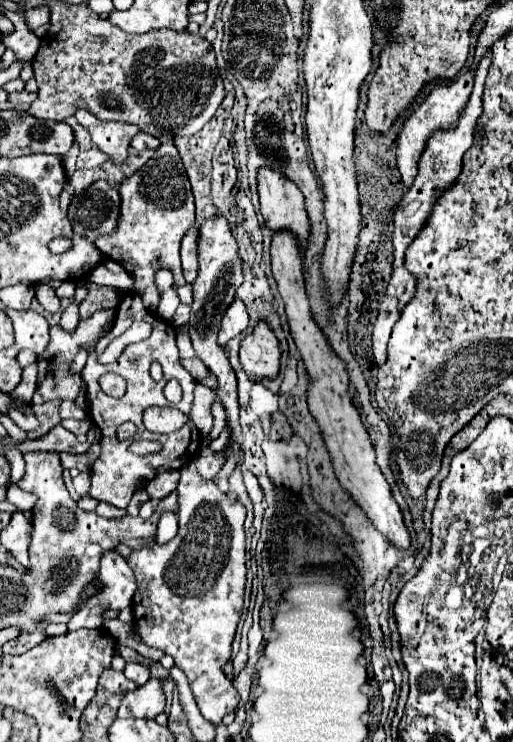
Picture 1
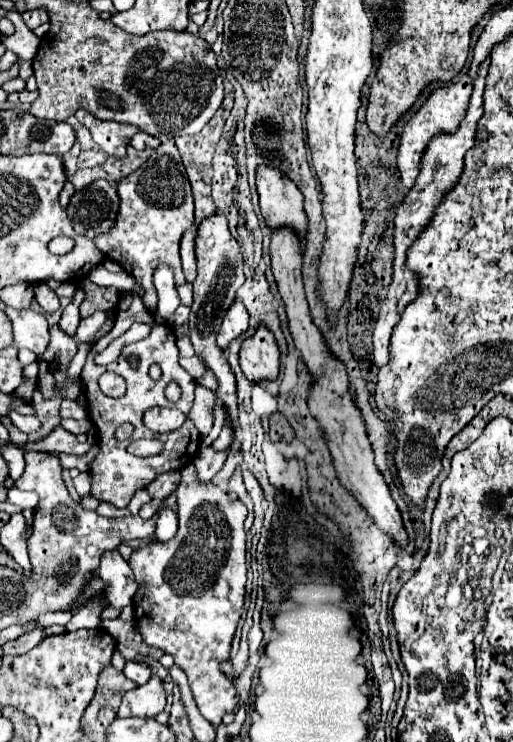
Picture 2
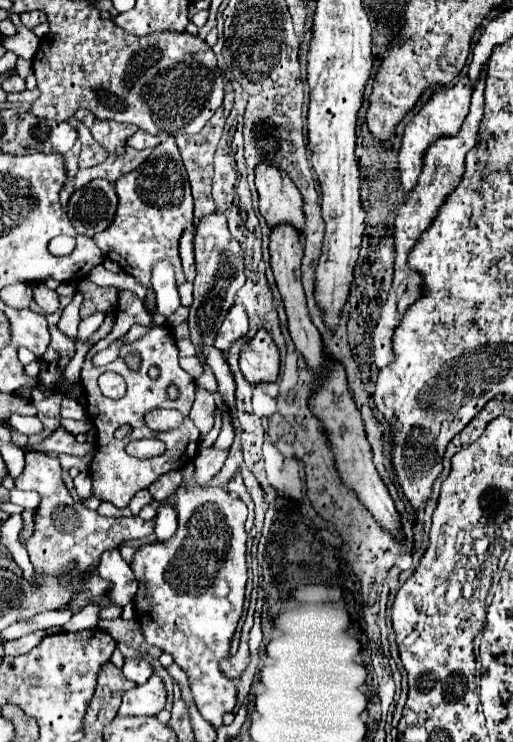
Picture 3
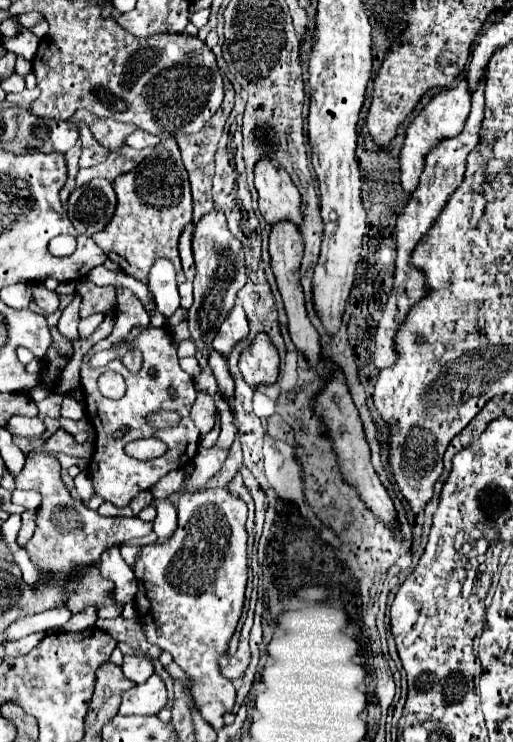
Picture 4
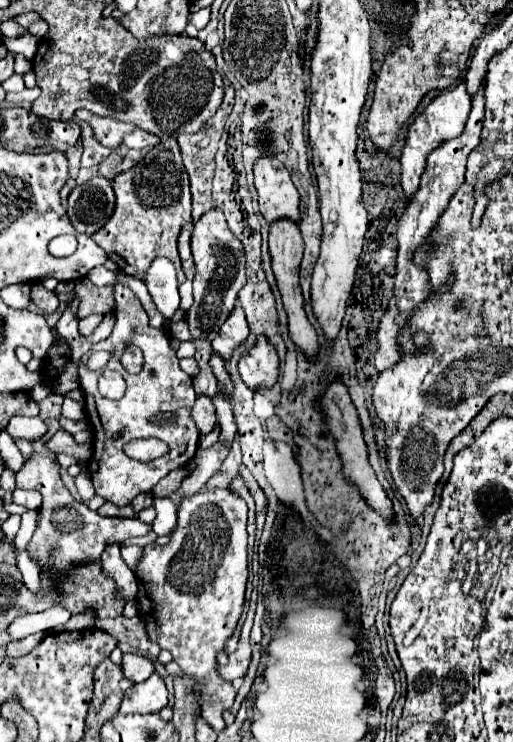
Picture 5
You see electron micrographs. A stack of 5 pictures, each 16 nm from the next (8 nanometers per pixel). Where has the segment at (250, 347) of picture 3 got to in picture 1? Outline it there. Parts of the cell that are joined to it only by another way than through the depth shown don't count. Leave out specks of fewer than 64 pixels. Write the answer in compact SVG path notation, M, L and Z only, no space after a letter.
M264 320L242 338L240 362L252 380L276 378L280 370L280 342Z

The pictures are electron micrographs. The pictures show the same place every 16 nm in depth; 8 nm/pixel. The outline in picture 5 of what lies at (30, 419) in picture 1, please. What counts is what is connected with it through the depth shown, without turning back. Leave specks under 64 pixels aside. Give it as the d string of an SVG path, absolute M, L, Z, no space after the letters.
M12 416L8 428L12 438L40 438L46 432L46 424L40 418L26 418L26 416Z

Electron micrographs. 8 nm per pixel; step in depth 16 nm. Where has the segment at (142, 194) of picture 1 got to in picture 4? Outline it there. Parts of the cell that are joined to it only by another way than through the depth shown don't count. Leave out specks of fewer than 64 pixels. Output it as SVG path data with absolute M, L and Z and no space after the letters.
M172 136L162 140L138 168L118 176L114 188L118 196L116 216L112 218L112 224L108 224L104 232L92 236L92 240L112 262L120 264L126 274L134 276L142 284L148 284L150 266L160 258L170 260L176 268L176 280L184 282L186 278L178 256L178 238L186 222L192 222L192 194L176 140Z

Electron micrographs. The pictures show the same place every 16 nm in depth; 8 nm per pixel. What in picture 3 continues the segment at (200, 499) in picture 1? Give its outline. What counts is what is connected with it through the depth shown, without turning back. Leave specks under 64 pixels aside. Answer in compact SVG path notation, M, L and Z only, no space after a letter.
M194 464L184 466L184 480L176 490L176 510L178 510L178 532L168 542L154 542L138 548L132 558L132 570L136 576L138 592L134 596L136 620L144 634L144 640L152 646L162 648L174 656L174 662L188 674L190 688L200 714L212 724L220 726L222 716L232 712L238 694L222 670L220 660L230 656L230 642L236 632L236 624L242 614L244 586L246 586L246 504L232 498L228 492L216 486L200 486L194 482Z

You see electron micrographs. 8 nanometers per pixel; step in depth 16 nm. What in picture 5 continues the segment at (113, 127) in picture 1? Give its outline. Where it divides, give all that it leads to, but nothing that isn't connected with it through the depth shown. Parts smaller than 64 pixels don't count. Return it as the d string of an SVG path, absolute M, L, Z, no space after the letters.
M78 110L76 120L84 120L92 126L94 130L94 136L96 140L102 144L102 146L108 146L112 150L118 150L124 136L134 132L136 126L134 124L124 124L124 122L118 122L118 120L112 120L112 118L100 118L88 110Z

